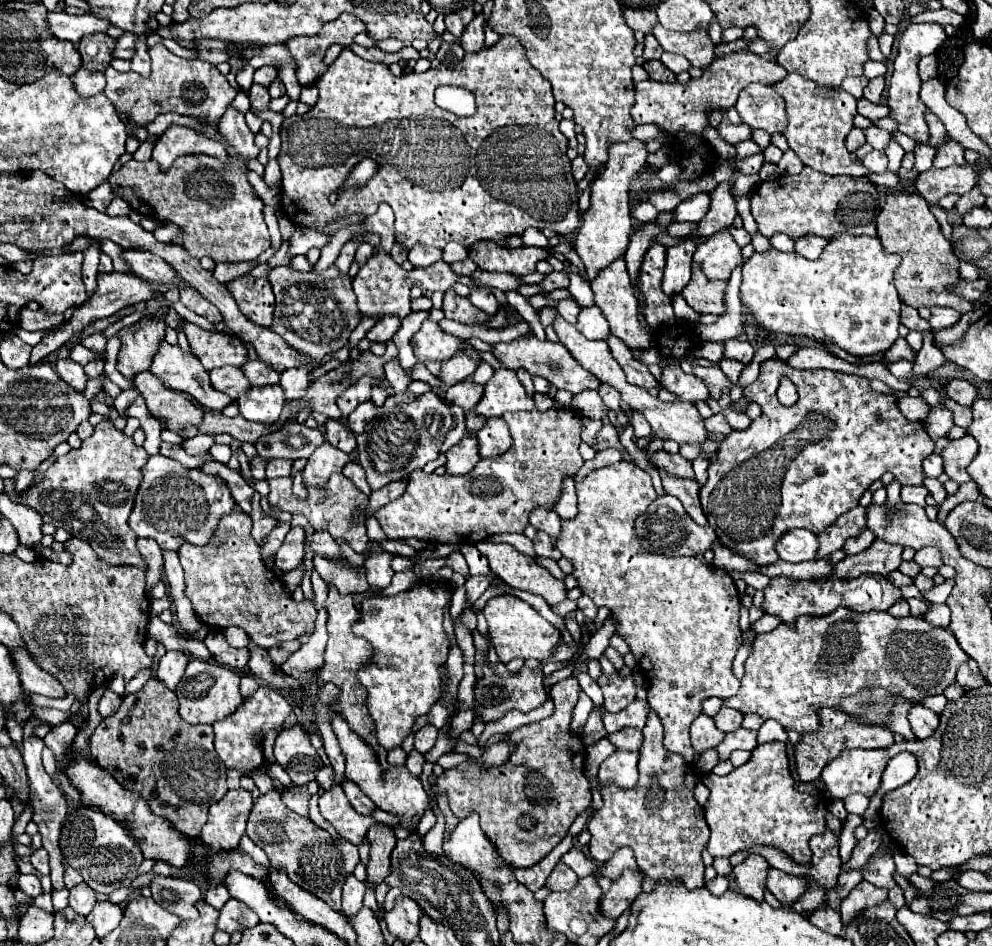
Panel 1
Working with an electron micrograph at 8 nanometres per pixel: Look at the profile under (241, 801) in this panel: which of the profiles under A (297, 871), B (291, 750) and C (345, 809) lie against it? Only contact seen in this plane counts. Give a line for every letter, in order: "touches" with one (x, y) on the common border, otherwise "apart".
A: touches (247, 818)
B: apart
C: apart

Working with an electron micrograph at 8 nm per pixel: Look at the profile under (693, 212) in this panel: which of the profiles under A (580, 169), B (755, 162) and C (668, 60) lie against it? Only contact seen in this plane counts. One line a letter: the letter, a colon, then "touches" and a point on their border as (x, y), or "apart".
A: apart
B: apart
C: apart

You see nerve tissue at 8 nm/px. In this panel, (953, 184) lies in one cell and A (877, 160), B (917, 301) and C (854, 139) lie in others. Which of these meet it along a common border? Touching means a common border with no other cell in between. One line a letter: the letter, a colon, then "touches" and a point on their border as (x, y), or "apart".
A: apart
B: touches (922, 195)
C: apart

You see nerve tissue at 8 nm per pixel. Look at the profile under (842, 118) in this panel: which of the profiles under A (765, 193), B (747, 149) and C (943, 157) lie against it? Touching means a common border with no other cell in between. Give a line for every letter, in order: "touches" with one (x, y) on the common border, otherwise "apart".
A: touches (833, 174)
B: apart
C: apart

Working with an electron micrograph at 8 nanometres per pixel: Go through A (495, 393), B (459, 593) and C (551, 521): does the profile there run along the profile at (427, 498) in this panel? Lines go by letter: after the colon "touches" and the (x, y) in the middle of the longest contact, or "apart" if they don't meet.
A: touches (518, 410)
B: apart
C: touches (534, 509)

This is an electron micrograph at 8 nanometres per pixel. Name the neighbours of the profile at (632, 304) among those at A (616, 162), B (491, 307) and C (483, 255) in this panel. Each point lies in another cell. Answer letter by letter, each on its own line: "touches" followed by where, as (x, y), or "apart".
A: touches (606, 266)
B: apart
C: apart

